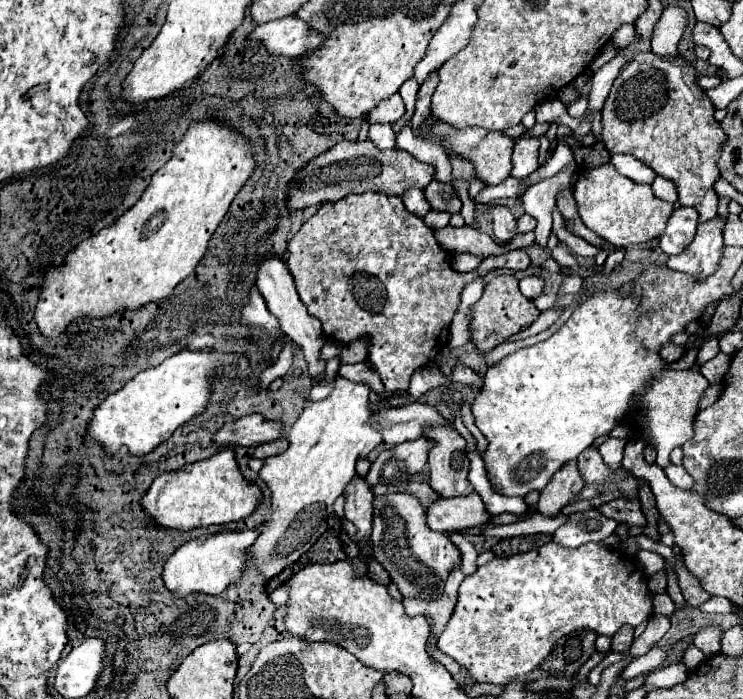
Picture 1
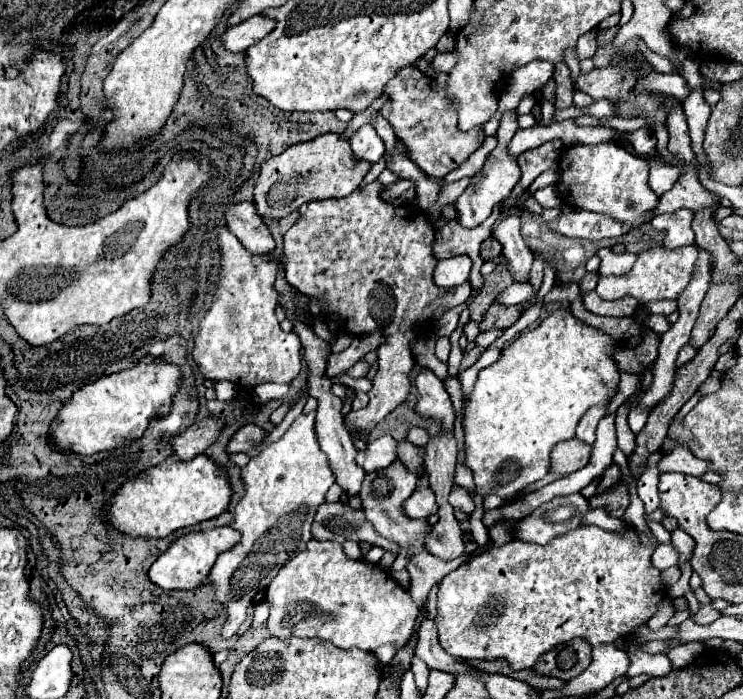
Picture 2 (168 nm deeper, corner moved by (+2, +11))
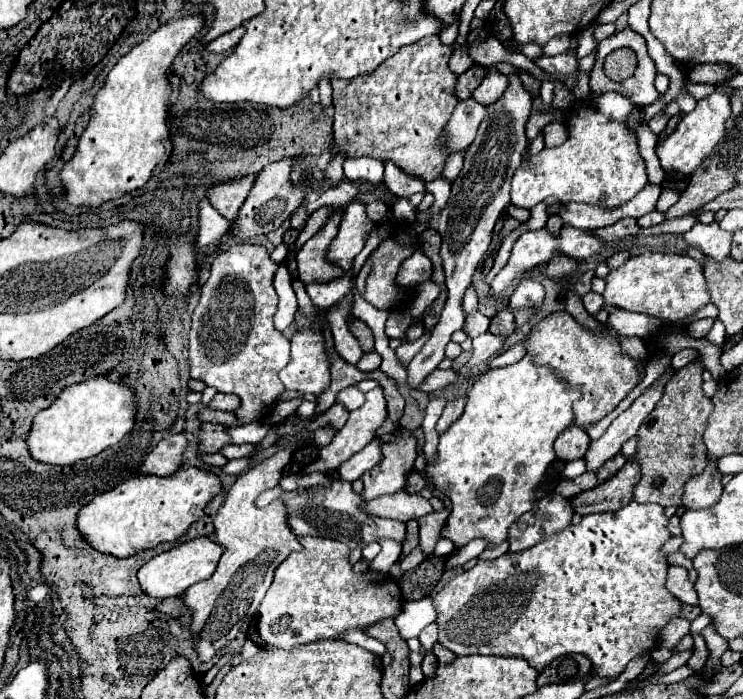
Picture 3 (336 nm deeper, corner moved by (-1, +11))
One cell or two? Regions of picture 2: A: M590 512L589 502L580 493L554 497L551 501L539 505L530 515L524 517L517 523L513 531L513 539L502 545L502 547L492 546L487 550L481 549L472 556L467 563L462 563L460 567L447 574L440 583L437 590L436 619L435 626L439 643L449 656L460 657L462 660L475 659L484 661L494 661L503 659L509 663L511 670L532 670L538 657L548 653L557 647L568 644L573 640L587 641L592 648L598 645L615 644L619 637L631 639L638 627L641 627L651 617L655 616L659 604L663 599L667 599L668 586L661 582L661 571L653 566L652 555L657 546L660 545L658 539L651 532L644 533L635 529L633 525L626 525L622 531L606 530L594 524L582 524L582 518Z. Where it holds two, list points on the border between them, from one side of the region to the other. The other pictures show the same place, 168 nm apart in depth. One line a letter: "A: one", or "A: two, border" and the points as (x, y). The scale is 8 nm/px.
A: two, border (581, 523), (579, 526), (566, 530), (541, 545), (534, 542), (525, 542), (513, 537)

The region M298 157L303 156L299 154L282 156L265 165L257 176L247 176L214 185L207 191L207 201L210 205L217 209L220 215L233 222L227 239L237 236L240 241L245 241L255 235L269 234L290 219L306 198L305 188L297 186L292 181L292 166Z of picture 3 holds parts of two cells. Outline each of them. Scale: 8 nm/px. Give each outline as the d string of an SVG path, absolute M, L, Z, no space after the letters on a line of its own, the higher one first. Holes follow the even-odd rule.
M299 154L282 156L276 161L269 162L258 172L250 194L240 207L237 220L231 225L231 232L227 234L227 239L237 236L240 241L245 241L255 235L269 234L290 219L290 216L306 198L305 188L297 186L292 181L292 166L298 157L303 156Z
M247 176L224 184L214 185L207 191L207 201L217 209L220 215L226 217L230 222L235 222L240 207L250 194L254 181L255 176Z

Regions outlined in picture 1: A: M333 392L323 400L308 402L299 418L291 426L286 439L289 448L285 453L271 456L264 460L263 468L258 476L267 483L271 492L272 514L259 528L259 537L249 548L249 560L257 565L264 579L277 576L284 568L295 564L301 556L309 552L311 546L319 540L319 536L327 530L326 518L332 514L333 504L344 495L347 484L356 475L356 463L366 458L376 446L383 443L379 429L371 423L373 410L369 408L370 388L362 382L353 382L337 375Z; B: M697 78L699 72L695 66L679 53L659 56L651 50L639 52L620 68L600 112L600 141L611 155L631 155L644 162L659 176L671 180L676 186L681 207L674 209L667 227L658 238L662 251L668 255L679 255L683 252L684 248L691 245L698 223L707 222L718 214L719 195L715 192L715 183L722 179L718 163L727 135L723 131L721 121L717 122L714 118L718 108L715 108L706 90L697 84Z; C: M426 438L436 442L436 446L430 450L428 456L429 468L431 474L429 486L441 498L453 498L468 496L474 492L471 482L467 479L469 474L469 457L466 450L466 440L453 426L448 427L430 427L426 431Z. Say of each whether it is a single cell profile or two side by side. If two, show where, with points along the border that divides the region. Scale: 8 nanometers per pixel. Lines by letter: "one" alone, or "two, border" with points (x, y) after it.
A: one
B: two, border (681, 207), (692, 207), (697, 213), (698, 222)
C: one

